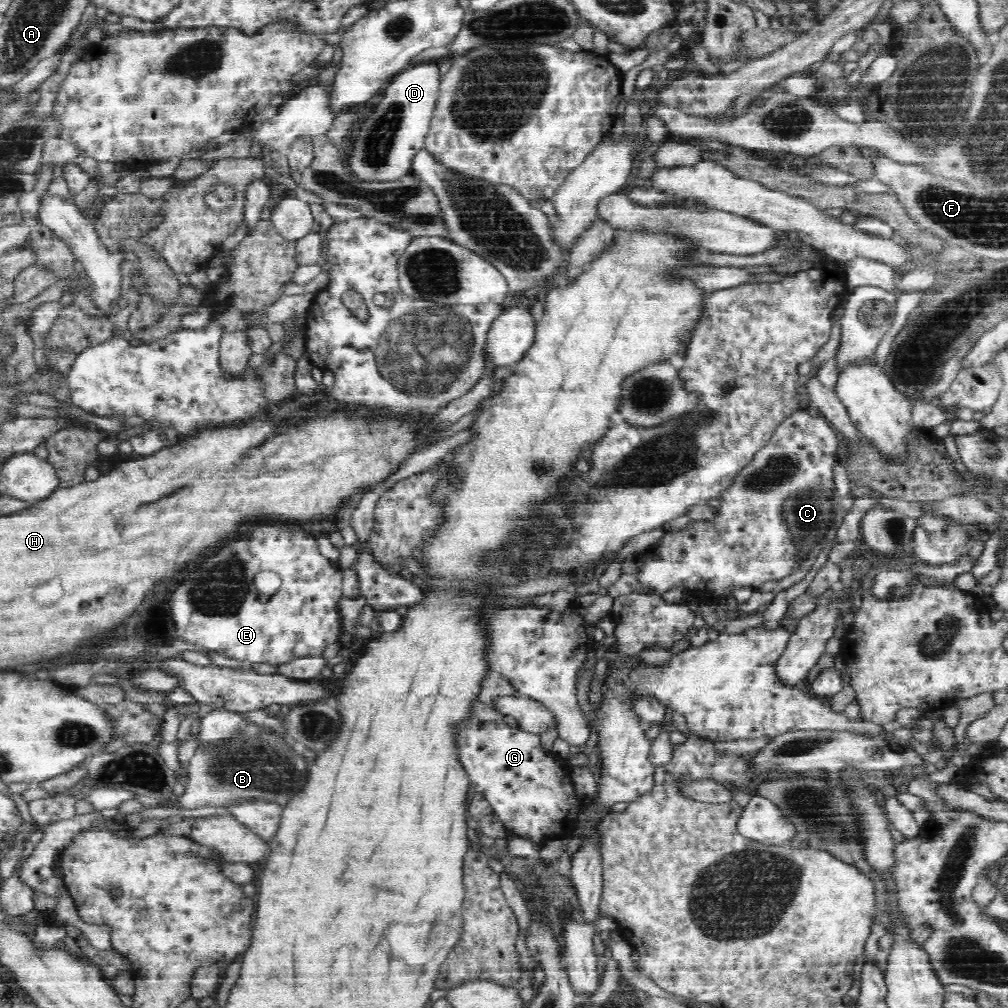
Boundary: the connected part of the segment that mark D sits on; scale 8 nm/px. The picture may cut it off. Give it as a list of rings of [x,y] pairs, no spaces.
[[[430,61],[410,65],[407,69],[402,69],[386,84],[385,94],[381,101],[374,106],[362,120],[360,126],[352,136],[353,152],[347,155],[350,168],[362,180],[394,180],[404,176],[410,170],[410,162],[416,154],[416,150],[422,148],[425,136],[429,131],[429,124],[432,112],[438,100],[440,92],[440,66]]]

